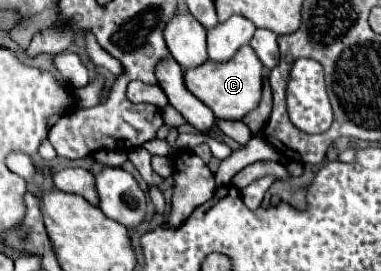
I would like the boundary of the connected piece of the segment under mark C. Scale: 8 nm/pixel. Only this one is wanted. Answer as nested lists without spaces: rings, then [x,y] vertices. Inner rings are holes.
[[[243,46],[237,56],[229,62],[211,62],[207,60],[203,66],[185,70],[185,86],[193,92],[205,106],[213,110],[217,120],[243,120],[247,112],[255,110],[261,100],[263,86],[263,64],[251,46]]]

